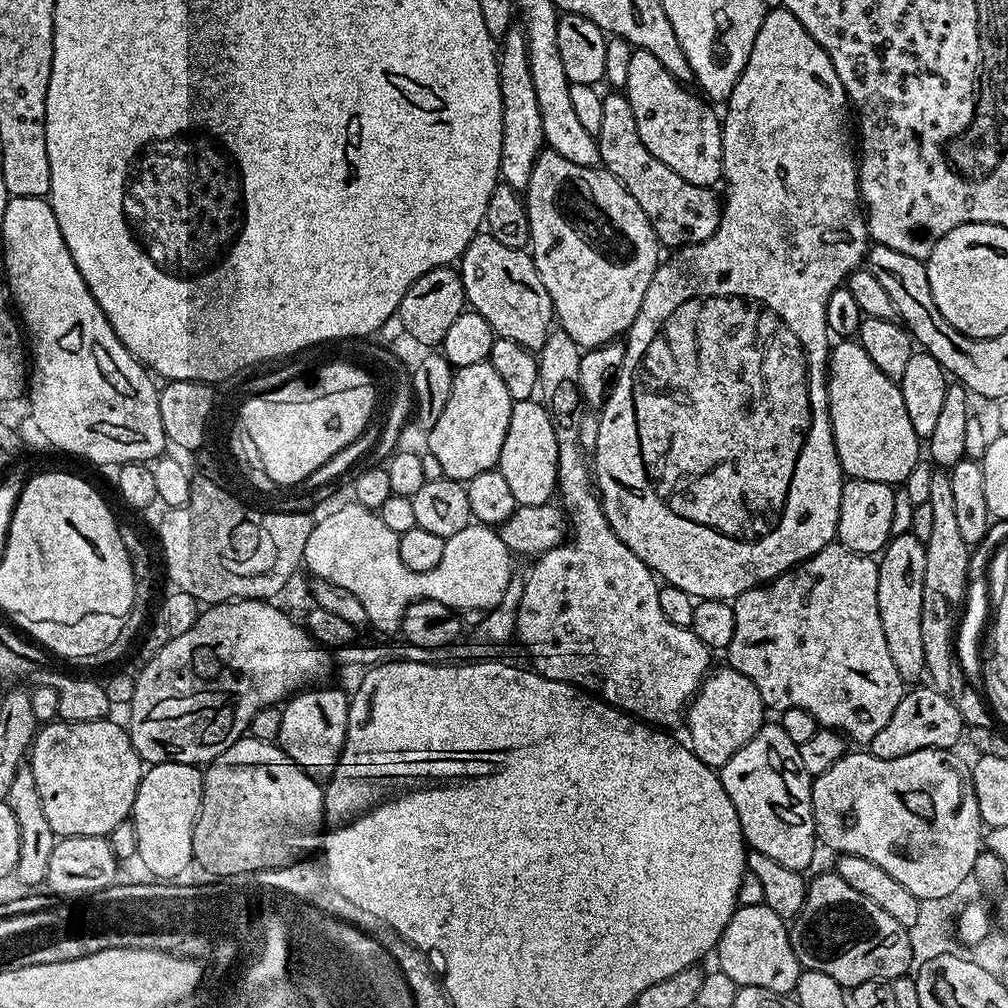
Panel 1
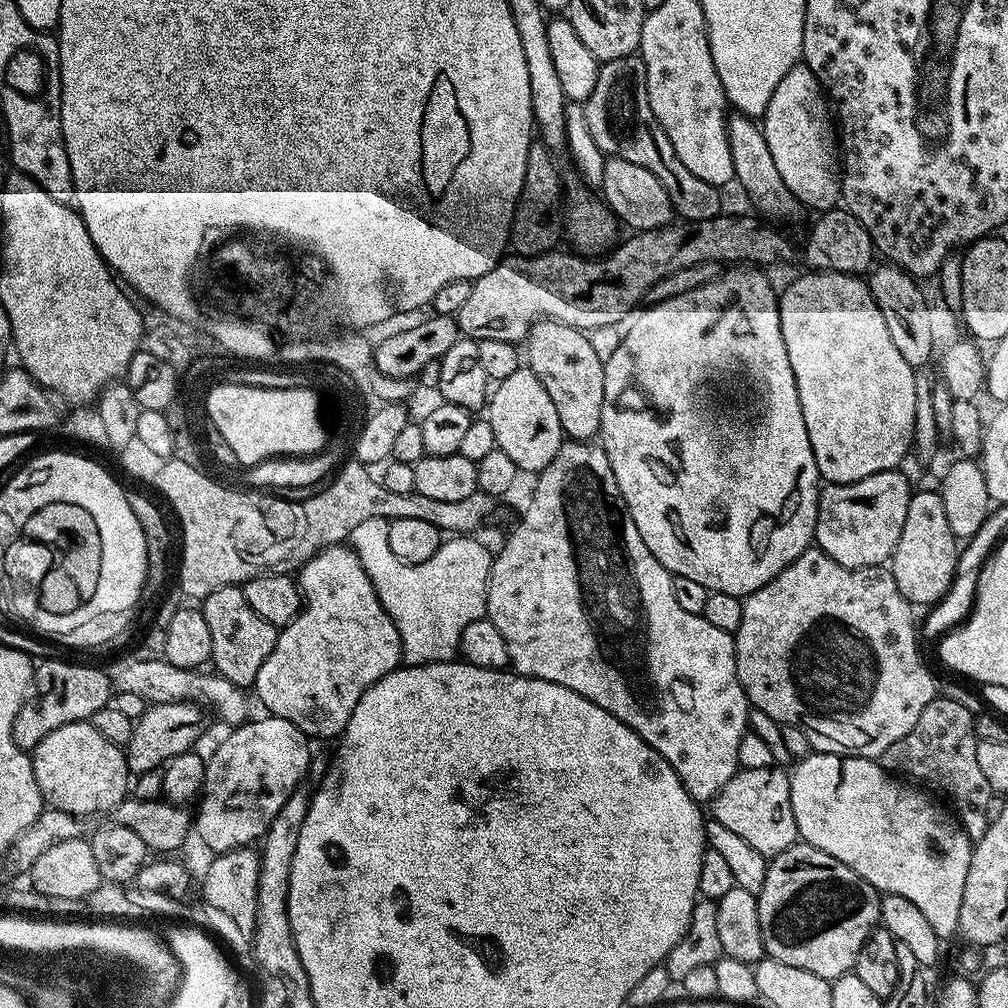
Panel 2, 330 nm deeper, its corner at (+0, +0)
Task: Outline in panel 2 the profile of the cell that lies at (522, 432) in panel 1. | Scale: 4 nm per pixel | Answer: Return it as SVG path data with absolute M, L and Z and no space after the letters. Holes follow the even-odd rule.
M527 366L514 370L510 378L499 381L491 389L486 401L486 418L494 430L496 447L514 461L514 466L521 473L539 474L543 468L550 466L566 439L558 410L554 410L554 401L550 394L546 394L546 386L538 382Z

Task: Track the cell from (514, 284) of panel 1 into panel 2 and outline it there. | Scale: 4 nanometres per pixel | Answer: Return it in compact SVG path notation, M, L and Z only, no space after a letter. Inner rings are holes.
M538 320L528 331L526 364L546 386L546 394L554 401L560 425L570 440L591 441L599 433L604 397L604 361L594 354L587 335L574 326L553 320Z

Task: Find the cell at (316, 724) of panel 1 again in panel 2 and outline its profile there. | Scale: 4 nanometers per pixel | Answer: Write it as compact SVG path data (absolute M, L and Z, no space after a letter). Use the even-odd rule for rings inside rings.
M333 544L330 548L323 548L322 551L316 553L316 555L308 559L299 568L298 583L300 585L301 597L303 597L300 613L286 627L279 629L276 645L270 654L270 658L266 658L266 662L262 662L262 670L258 670L258 678L254 685L254 696L256 692L261 706L264 707L263 711L267 715L286 718L286 722L294 722L294 726L298 726L298 730L302 730L305 736L309 738L317 736L320 740L328 740L331 736L336 738L343 733L344 728L348 725L350 718L354 714L354 706L358 706L362 694L366 694L366 690L370 686L374 686L374 682L378 682L383 676L395 670L395 668L401 667L402 653L400 650L400 639L390 614L386 614L386 610L382 606L382 602L378 598L378 594L374 590L366 570L362 566L358 554L352 551L351 547L344 544Z

